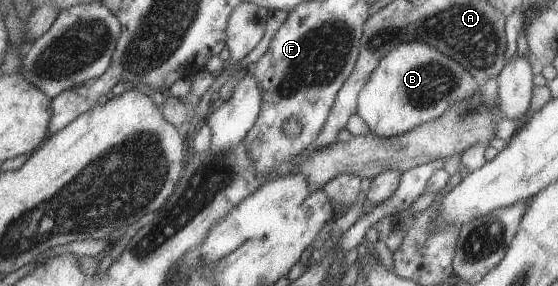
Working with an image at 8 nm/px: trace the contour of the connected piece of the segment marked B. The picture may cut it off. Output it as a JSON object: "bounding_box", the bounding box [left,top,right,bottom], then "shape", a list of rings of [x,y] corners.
{"bounding_box":[356,40,479,138],"shape":[[[408,40],[408,42],[402,42],[396,48],[388,50],[378,60],[376,68],[372,70],[366,84],[358,92],[356,116],[363,128],[374,136],[380,136],[380,138],[398,136],[412,130],[419,124],[442,116],[454,102],[470,98],[474,92],[479,90],[479,85],[464,70],[464,67],[460,66],[458,62],[454,62],[452,58],[440,54],[436,48],[432,48],[432,46],[424,44],[424,42]]]}

